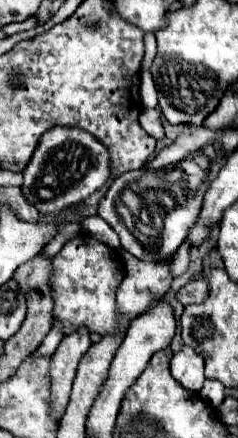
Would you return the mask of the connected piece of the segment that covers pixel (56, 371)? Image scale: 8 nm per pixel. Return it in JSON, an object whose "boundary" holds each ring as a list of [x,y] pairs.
{"boundary":[[[80,328],[78,332],[72,332],[60,340],[60,348],[50,356],[50,392],[52,392],[52,418],[60,422],[70,390],[72,380],[76,374],[76,368],[80,364],[80,358],[90,348],[90,332],[88,328]]]}

